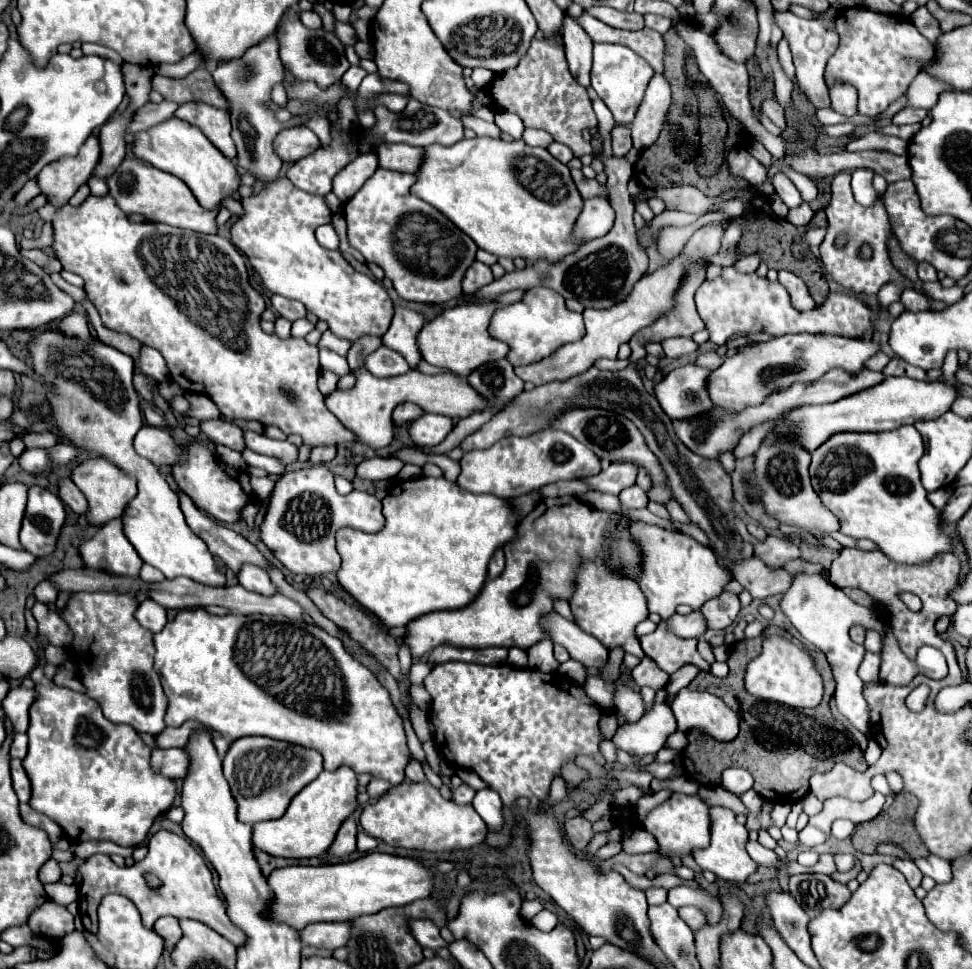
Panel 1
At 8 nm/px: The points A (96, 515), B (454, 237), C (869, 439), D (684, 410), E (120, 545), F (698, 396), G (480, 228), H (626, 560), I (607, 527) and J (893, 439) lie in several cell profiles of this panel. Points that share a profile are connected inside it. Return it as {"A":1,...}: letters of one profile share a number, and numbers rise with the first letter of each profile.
{"A":1,"B":2,"C":3,"D":4,"E":5,"F":4,"G":6,"H":7,"I":7,"J":3}

